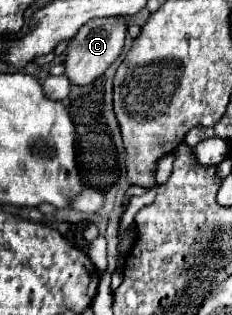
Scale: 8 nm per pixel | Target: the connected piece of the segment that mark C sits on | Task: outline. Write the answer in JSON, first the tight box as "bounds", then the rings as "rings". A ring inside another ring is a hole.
{"bounds":[65,17,127,85],"rings":[[[105,17],[105,19],[91,19],[87,25],[79,29],[73,37],[69,51],[67,51],[67,71],[65,75],[71,79],[73,85],[87,85],[95,81],[105,69],[119,59],[125,49],[125,35],[127,35],[127,19],[125,17]]]}

